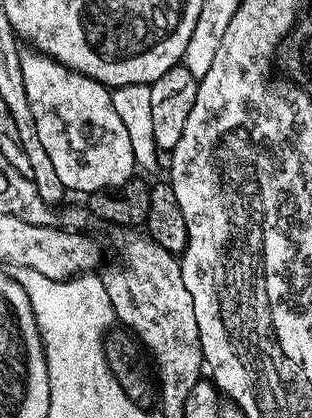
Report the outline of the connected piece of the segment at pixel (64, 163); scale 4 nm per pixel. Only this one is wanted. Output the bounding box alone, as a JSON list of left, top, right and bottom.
[22,50,136,194]

